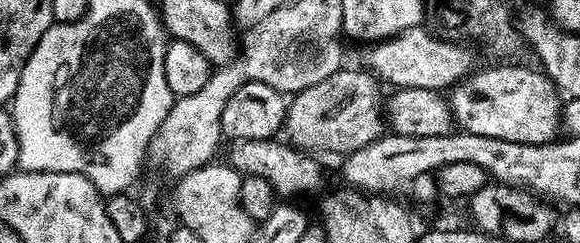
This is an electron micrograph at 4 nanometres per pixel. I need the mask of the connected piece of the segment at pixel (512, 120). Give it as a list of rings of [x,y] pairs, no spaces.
[[[496,63],[493,64],[496,65],[493,69],[477,68],[456,82],[446,97],[448,107],[452,111],[453,122],[465,133],[490,135],[494,139],[510,139],[514,143],[541,145],[547,141],[557,140],[562,129],[561,94],[551,79],[539,68],[527,69],[524,65],[512,64],[516,63]]]

